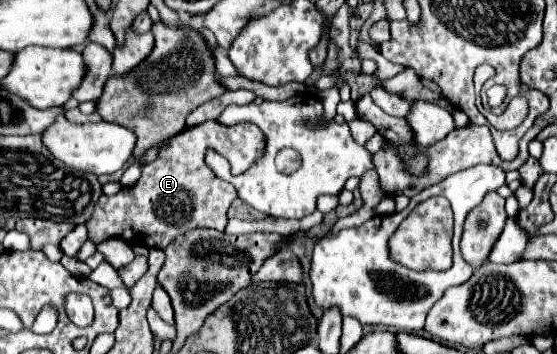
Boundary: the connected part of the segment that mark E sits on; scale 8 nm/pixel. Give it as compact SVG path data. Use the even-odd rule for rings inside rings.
M211 123L181 131L153 163L143 167L141 179L135 185L123 187L115 195L99 197L91 219L85 223L89 241L97 245L119 237L129 245L165 249L171 239L197 227L211 227L223 233L227 227L227 209L237 191L207 167L207 149L211 149Z

